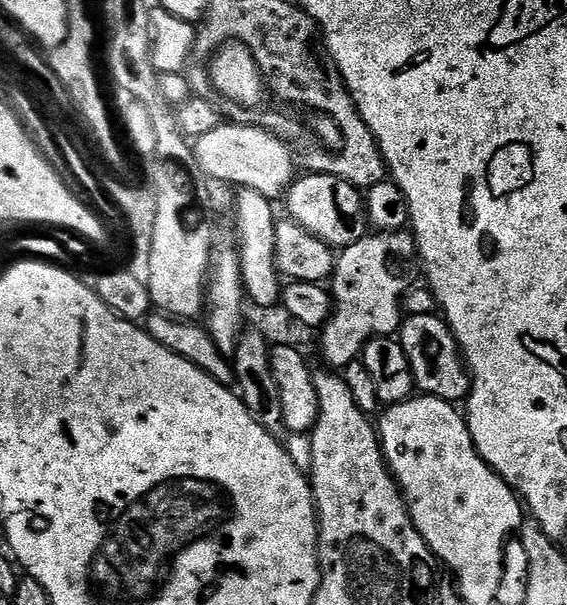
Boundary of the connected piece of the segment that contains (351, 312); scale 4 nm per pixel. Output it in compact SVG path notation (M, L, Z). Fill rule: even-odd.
M406 229L367 233L360 241L337 252L332 276L332 310L320 331L327 368L344 369L361 356L366 344L393 336L401 328L402 298L408 282L402 275L386 275L386 263L406 263L415 255L414 236Z

